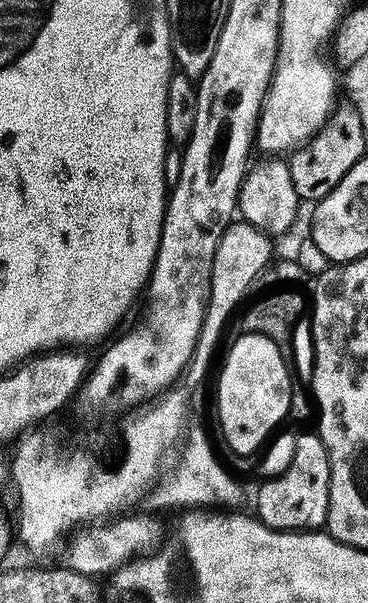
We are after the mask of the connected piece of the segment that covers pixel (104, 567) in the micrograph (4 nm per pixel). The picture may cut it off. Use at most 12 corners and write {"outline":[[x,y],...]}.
{"outline":[[156,515],[86,527],[64,565],[102,578],[153,555],[164,530]]}

